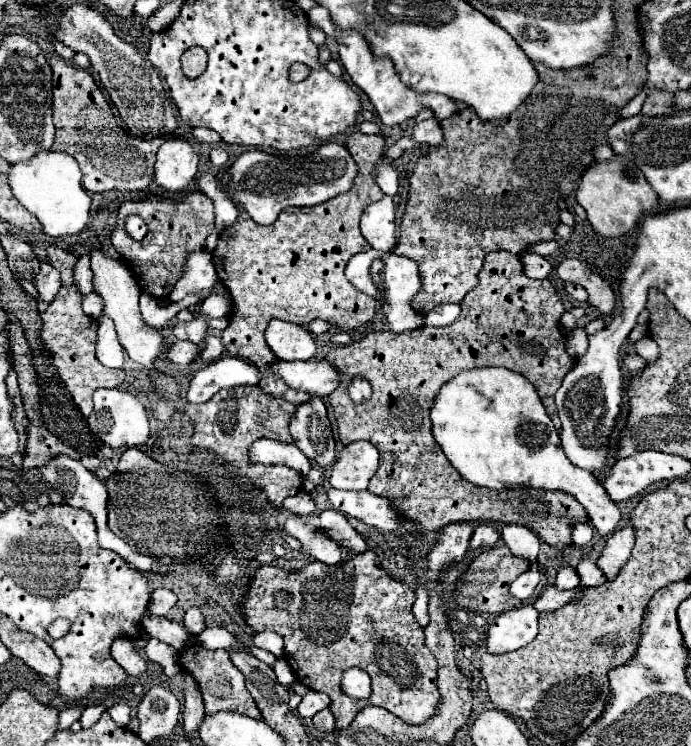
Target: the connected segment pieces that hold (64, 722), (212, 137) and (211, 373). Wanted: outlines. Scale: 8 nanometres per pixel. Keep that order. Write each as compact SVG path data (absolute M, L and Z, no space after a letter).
M70 706L70 708L62 710L62 712L60 712L60 722L58 722L58 730L66 730L66 728L70 728L70 724L72 724L72 722L76 722L76 720L80 718L82 710L84 710L82 706Z
M192 128L192 140L198 144L216 144L220 142L220 136L210 128Z
M220 358L198 372L192 374L188 388L188 402L200 404L210 400L222 388L236 386L258 386L262 380L262 370L242 358Z

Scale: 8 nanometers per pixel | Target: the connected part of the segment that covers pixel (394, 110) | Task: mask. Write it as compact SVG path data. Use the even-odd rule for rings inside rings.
M314 6L314 8L310 8L310 10L306 12L306 16L308 16L310 26L318 26L320 30L324 30L324 34L336 36L336 40L338 40L338 44L340 44L340 50L338 50L338 52L340 52L340 62L342 62L342 66L346 68L346 72L348 72L348 76L352 78L352 82L354 82L360 90L366 92L366 96L368 96L370 102L374 104L374 108L376 108L382 124L386 124L386 126L402 124L402 122L414 118L418 112L422 112L422 110L426 110L426 108L430 108L430 110L434 112L434 118L436 118L438 122L442 122L442 120L454 116L454 112L458 112L458 106L454 104L454 100L450 100L450 98L446 98L446 96L442 96L442 94L418 94L418 92L406 88L406 86L400 82L400 78L396 76L392 62L390 62L388 58L374 58L372 52L370 52L370 48L368 48L368 44L366 44L366 40L364 40L362 36L358 36L358 32L354 32L354 30L344 30L344 32L338 30L338 28L332 24L332 20L328 18L326 8Z

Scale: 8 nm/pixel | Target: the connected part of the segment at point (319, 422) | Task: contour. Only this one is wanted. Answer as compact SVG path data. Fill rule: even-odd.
M320 398L300 404L290 422L290 434L302 454L318 468L332 466L336 458L336 444L326 416L326 406Z

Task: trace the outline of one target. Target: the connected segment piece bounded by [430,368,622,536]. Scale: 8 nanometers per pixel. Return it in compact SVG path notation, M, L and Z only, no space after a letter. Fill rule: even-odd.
M474 368L474 370L460 372L460 376L452 378L448 384L440 388L430 412L430 420L432 420L432 434L436 442L444 450L450 464L470 484L484 486L490 490L506 490L506 488L522 488L522 486L536 488L536 490L564 490L572 494L586 508L590 522L600 536L608 536L618 528L622 518L620 510L606 496L606 490L598 480L594 492L594 476L590 472L576 468L566 458L560 446L558 430L548 418L536 388L518 372L512 372L508 368Z

